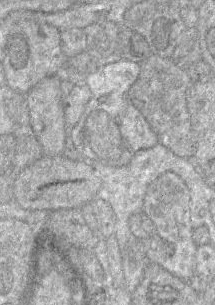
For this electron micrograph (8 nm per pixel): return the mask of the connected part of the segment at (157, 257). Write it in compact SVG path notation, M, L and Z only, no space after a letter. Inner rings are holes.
M165 172L152 181L146 191L143 212L154 223L156 232L144 242L149 263L161 266L176 277L188 281L196 274L196 251L198 246L192 238L190 220L190 194L184 181L173 172ZM164 241L173 245L173 255L164 255Z

